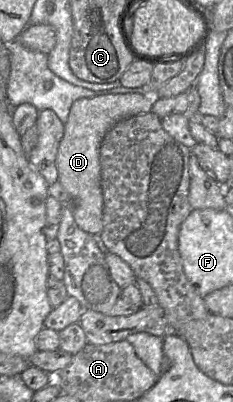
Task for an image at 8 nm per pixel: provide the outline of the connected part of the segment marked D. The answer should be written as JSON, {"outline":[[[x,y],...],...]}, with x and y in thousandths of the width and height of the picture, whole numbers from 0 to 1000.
{"outline":[[[627,229],[622,236],[464,234],[348,244],[305,261],[292,299],[275,308],[275,333],[249,366],[240,415],[249,453],[318,498],[318,547],[356,575],[425,587],[442,570],[425,373],[446,338],[506,301],[644,279],[678,244],[670,229]]]}

